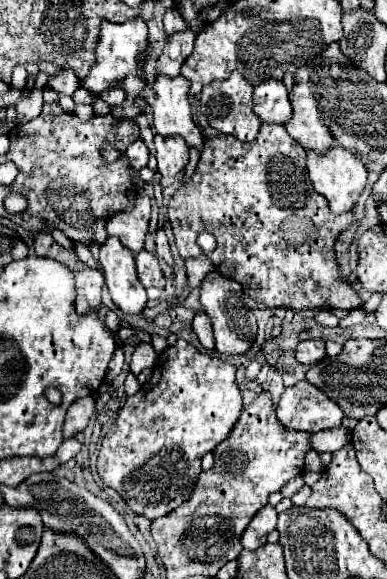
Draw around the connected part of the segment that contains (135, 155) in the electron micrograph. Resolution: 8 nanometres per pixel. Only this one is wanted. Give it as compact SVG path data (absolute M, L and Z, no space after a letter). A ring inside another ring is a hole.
M139 139L137 143L131 143L131 147L127 149L127 157L129 157L131 167L135 169L135 177L133 177L133 181L135 181L135 183L141 183L139 169L147 167L147 159L149 159L149 151L147 151L145 143L143 143L141 139Z

